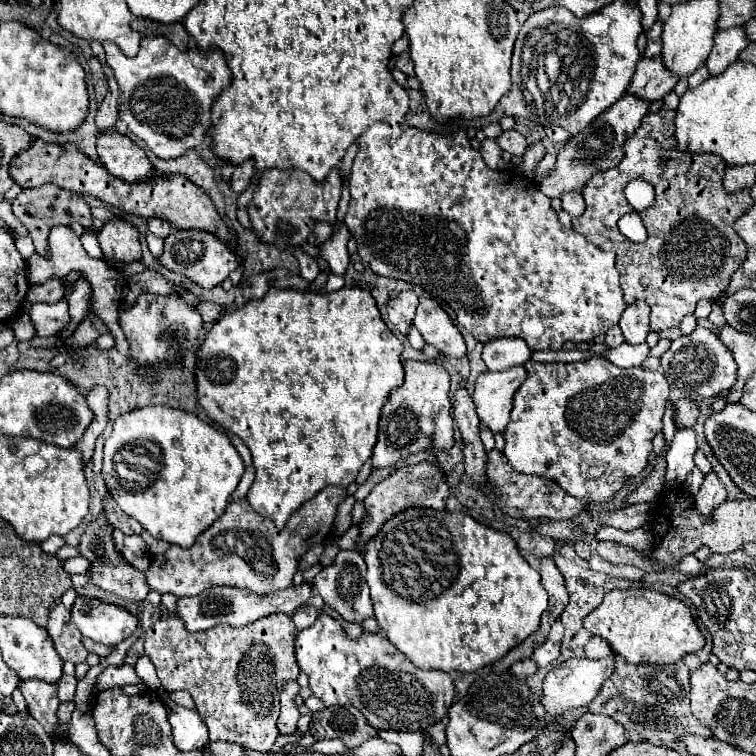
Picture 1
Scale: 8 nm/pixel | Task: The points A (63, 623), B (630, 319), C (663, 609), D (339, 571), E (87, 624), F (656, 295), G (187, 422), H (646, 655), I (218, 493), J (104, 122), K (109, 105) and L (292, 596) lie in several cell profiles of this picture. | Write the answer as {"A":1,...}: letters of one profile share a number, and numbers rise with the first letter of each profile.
{"A":1,"B":2,"C":3,"D":4,"E":5,"F":6,"G":7,"H":3,"I":7,"J":8,"K":8,"L":9}

